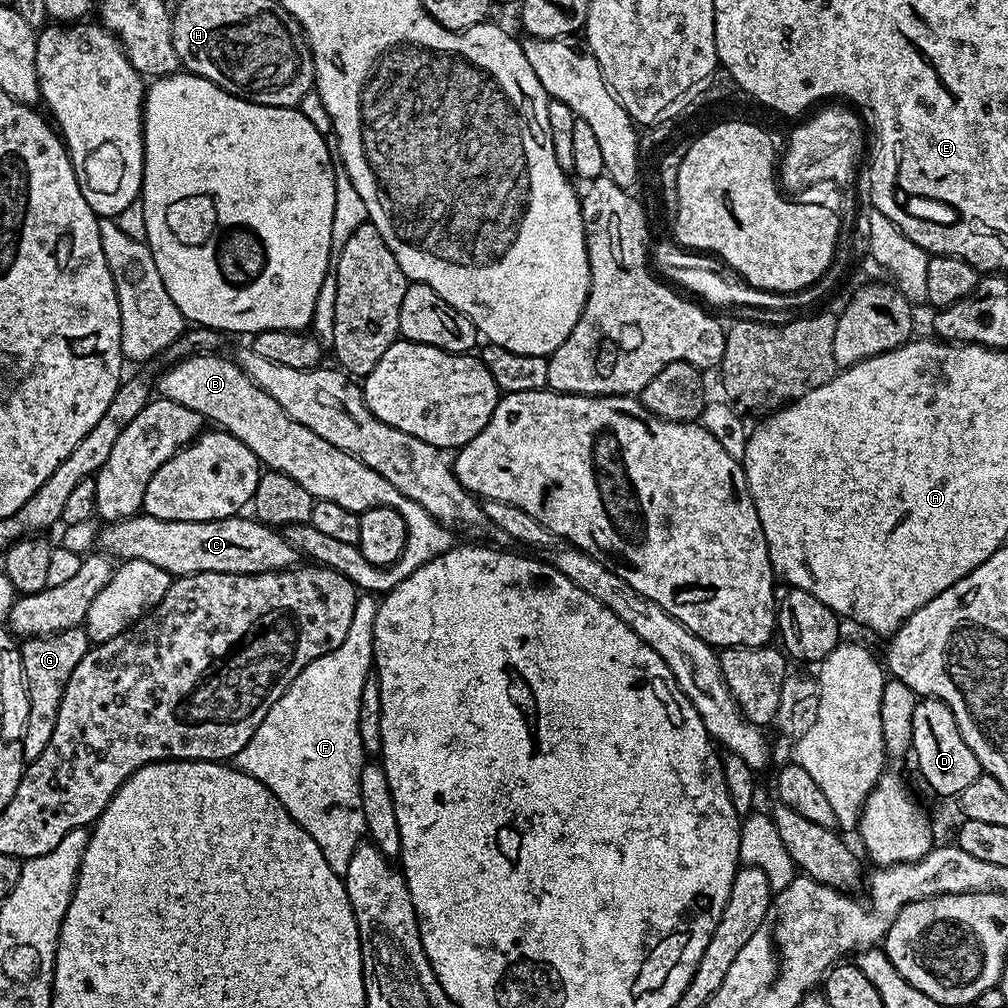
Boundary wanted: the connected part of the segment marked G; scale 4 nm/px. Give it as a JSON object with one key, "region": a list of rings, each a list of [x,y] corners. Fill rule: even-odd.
{"region":[[[83,627],[62,630],[49,636],[29,636],[19,641],[21,669],[24,671],[24,685],[30,702],[30,714],[26,714],[26,730],[18,741],[25,761],[31,762],[38,758],[38,754],[42,754],[42,750],[46,750],[46,742],[50,742],[50,734],[54,734],[54,726],[58,722],[58,706],[62,706],[66,682],[70,682],[74,666],[82,662],[89,647],[88,633]]]}

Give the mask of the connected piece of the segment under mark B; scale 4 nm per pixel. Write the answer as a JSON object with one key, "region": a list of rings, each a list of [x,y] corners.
{"region":[[[197,354],[185,356],[184,359],[175,361],[168,367],[172,368],[166,369],[161,374],[160,381],[154,384],[155,391],[157,388],[160,391],[157,393],[163,399],[178,402],[180,406],[186,406],[188,410],[194,410],[199,416],[204,417],[205,421],[212,423],[213,420],[216,423],[213,425],[217,429],[229,432],[231,436],[238,438],[238,442],[246,445],[257,456],[265,469],[281,472],[290,478],[294,478],[294,482],[298,482],[298,486],[302,486],[302,490],[306,490],[312,495],[313,501],[338,502],[338,506],[346,506],[346,510],[358,513],[371,508],[396,508],[398,514],[402,514],[402,518],[406,522],[406,530],[408,531],[406,561],[408,560],[408,565],[405,568],[369,562],[366,554],[362,554],[359,544],[337,542],[334,538],[327,537],[319,530],[314,530],[311,522],[289,524],[287,528],[283,529],[282,534],[290,542],[290,546],[294,546],[296,553],[303,557],[304,555],[309,556],[312,559],[309,561],[315,562],[317,565],[338,570],[340,574],[350,578],[350,582],[356,585],[357,589],[363,590],[365,593],[387,594],[390,590],[394,590],[394,586],[398,586],[398,582],[410,578],[410,574],[414,570],[418,570],[418,566],[446,554],[454,547],[453,529],[447,528],[444,524],[439,524],[429,512],[422,510],[422,506],[418,506],[418,502],[403,496],[392,483],[386,482],[386,478],[382,478],[382,474],[378,474],[378,470],[366,466],[361,460],[351,456],[350,453],[338,450],[338,446],[326,442],[326,438],[318,438],[318,434],[314,434],[314,430],[302,426],[302,422],[294,422],[294,418],[290,418],[290,414],[286,414],[286,410],[282,410],[282,406],[278,406],[278,402],[274,402],[274,398],[270,398],[270,394],[266,394],[266,390],[258,387],[240,369],[240,365],[236,363],[235,359],[223,360],[220,354]]]}

